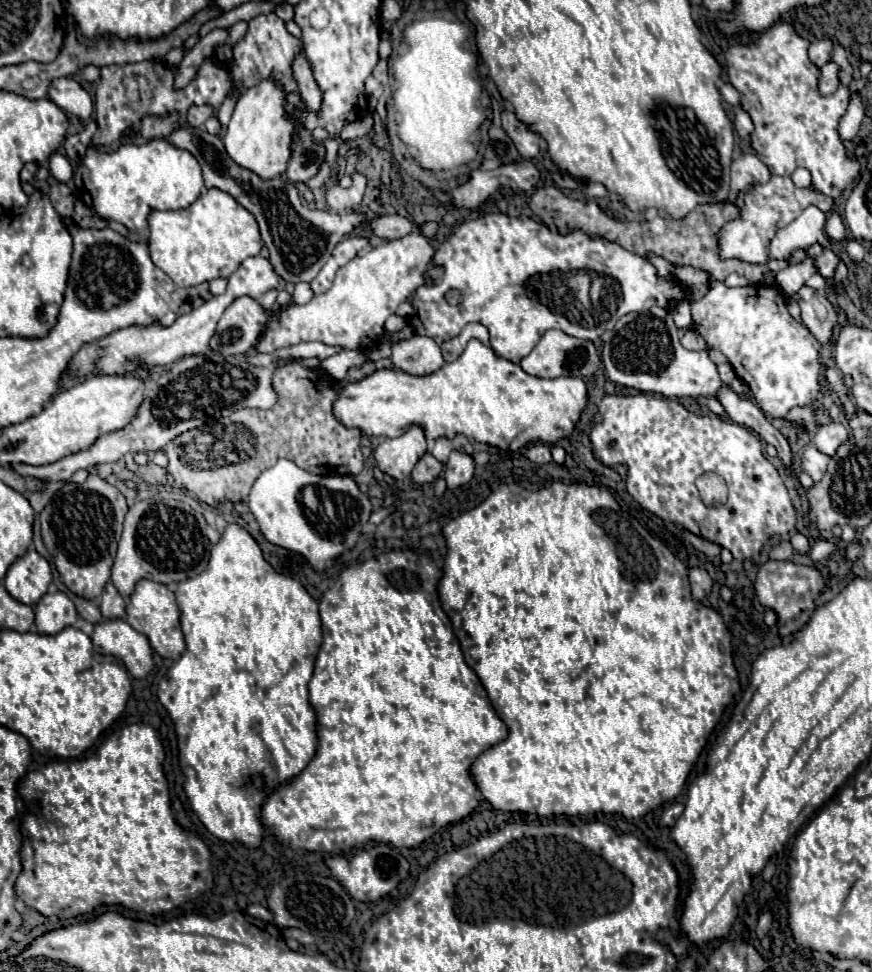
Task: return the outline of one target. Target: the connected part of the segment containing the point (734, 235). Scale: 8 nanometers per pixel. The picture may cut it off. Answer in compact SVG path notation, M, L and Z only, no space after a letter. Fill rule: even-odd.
M772 177L768 183L752 185L744 195L746 205L740 209L740 217L726 223L720 231L720 257L722 259L742 259L748 263L766 263L768 261L768 243L772 241L776 229L786 227L794 221L808 205L816 205L828 214L834 207L832 197L826 197L812 187L798 189L790 177Z

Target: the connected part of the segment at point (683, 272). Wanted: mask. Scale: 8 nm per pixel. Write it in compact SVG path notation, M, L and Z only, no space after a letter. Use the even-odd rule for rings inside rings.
M676 265L676 277L686 285L708 285L710 283L710 273L704 273L704 269L696 269L690 265Z

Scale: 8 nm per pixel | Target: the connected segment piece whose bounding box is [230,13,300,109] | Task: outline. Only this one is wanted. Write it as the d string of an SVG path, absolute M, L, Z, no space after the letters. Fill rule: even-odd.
M276 13L258 15L248 25L250 27L246 37L238 45L234 45L234 65L230 67L230 77L234 79L232 89L244 87L246 91L248 87L254 87L256 83L264 81L266 75L274 75L274 79L288 91L288 109L292 109L300 101L298 85L292 77L292 59L300 51L300 39L296 39L286 31L284 21L276 17Z

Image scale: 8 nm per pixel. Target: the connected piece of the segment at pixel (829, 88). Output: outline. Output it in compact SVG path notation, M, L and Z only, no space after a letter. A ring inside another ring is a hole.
M826 63L820 71L822 71L822 77L820 77L820 93L822 95L834 93L836 87L838 87L838 67L836 67L836 63Z

